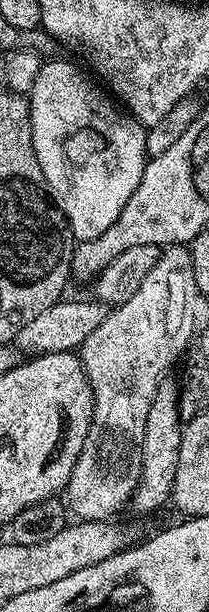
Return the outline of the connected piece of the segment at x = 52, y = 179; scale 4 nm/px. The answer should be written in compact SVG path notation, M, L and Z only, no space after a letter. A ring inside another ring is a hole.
M46 60L35 79L35 87L31 87L27 94L35 155L39 159L39 167L43 167L43 179L47 179L49 195L63 211L74 242L90 241L103 235L103 231L119 219L119 211L123 211L127 199L131 199L135 187L139 187L139 179L143 179L147 160L146 126L140 125L124 108L118 107L104 88L96 89L89 82L90 74L82 69L76 69L69 61Z

